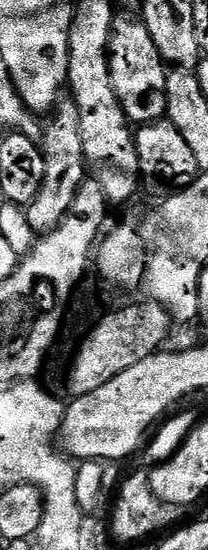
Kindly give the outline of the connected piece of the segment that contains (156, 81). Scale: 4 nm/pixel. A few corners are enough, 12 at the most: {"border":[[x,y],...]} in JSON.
{"border":[[142,20],[110,36],[112,88],[134,124],[166,118],[168,66]]}

